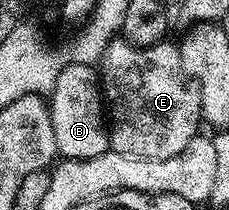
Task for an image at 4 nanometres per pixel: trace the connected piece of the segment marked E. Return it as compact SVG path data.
M115 38L103 50L99 61L99 83L103 107L107 113L110 149L135 158L175 158L202 127L201 100L183 70L181 49L176 43L162 42L150 48L135 48L126 40Z

